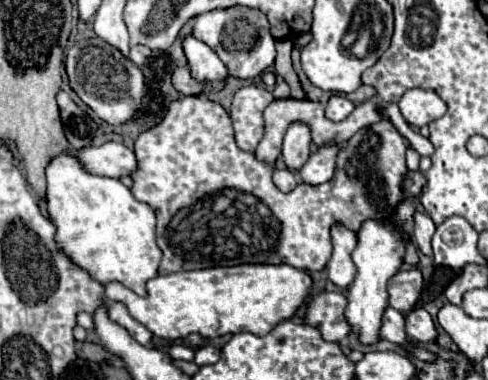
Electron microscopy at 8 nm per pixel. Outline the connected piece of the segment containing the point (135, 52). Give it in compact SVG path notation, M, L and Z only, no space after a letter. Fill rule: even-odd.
M137 45L137 47L133 47L131 49L131 53L129 53L129 59L135 63L135 65L145 65L145 61L151 57L151 49L149 47L145 47L145 45Z

